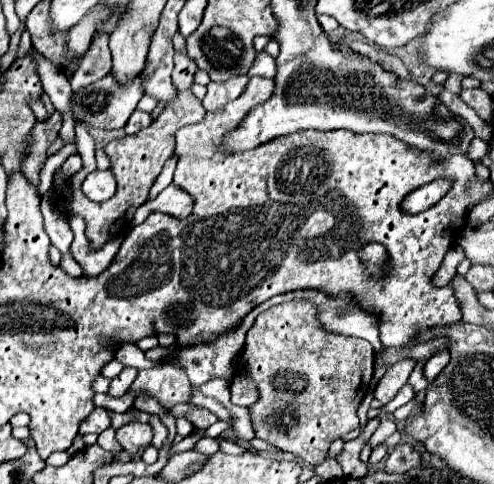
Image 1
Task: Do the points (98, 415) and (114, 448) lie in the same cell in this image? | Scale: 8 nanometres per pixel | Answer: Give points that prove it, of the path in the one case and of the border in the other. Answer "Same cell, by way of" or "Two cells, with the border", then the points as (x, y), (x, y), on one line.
Two cells, with the border (99, 435), (101, 434), (101, 432), (104, 432), (105, 430), (107, 430), (107, 428), (111, 427)

